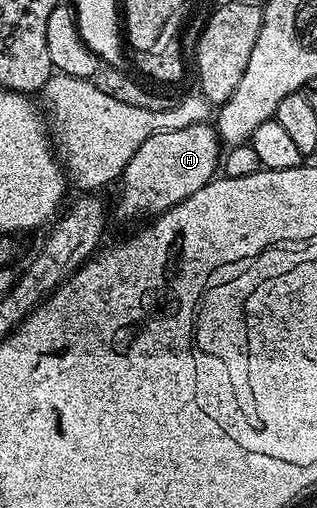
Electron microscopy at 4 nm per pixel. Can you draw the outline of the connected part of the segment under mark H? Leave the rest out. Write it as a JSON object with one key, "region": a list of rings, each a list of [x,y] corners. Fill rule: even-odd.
{"region":[[[211,124],[191,125],[178,131],[166,131],[150,135],[138,151],[126,163],[120,174],[120,202],[116,213],[126,220],[135,217],[148,217],[166,212],[170,207],[190,199],[194,191],[202,191],[217,176],[218,166],[222,161],[222,142],[220,134]]]}

